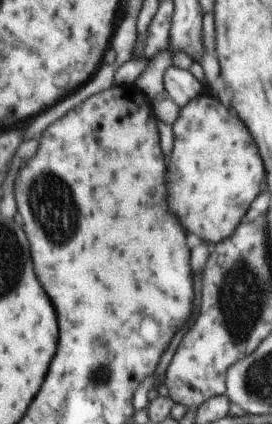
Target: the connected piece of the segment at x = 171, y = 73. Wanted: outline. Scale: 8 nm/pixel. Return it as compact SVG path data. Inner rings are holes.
M171 65L163 72L162 89L168 92L170 99L178 107L182 108L201 93L201 84L189 70Z

